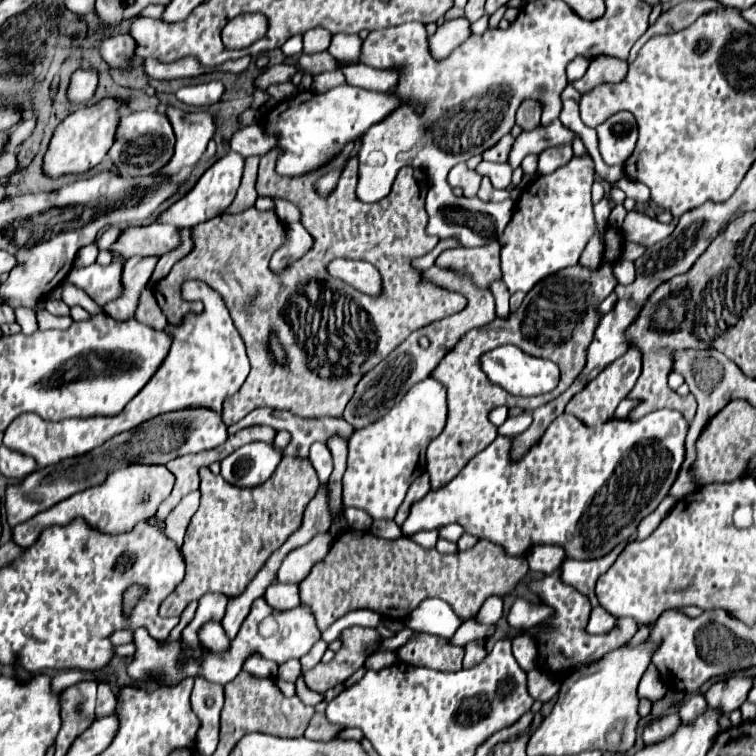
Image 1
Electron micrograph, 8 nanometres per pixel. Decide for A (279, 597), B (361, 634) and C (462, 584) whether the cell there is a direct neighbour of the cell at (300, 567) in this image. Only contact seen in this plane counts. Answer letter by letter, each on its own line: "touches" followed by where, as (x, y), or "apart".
A: touches (287, 582)
B: apart
C: touches (320, 560)

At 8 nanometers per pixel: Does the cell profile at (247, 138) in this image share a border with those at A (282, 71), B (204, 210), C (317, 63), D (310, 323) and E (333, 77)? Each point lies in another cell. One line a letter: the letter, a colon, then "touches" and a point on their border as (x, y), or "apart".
A: apart
B: touches (238, 153)
C: apart
D: touches (269, 151)
E: apart

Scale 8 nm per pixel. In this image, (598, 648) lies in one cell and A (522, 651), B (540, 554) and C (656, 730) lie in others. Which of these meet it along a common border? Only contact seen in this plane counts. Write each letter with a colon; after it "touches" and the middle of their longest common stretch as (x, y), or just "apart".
A: touches (536, 649)
B: touches (553, 571)
C: apart

